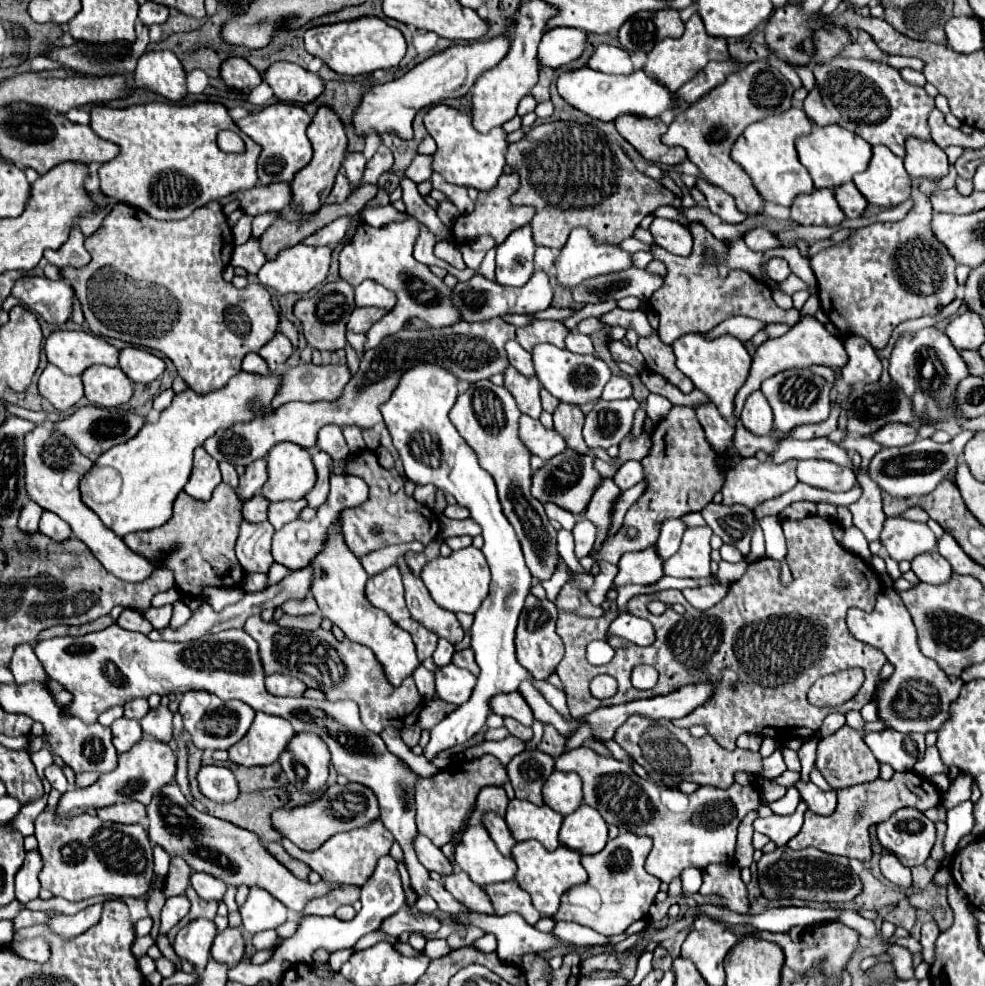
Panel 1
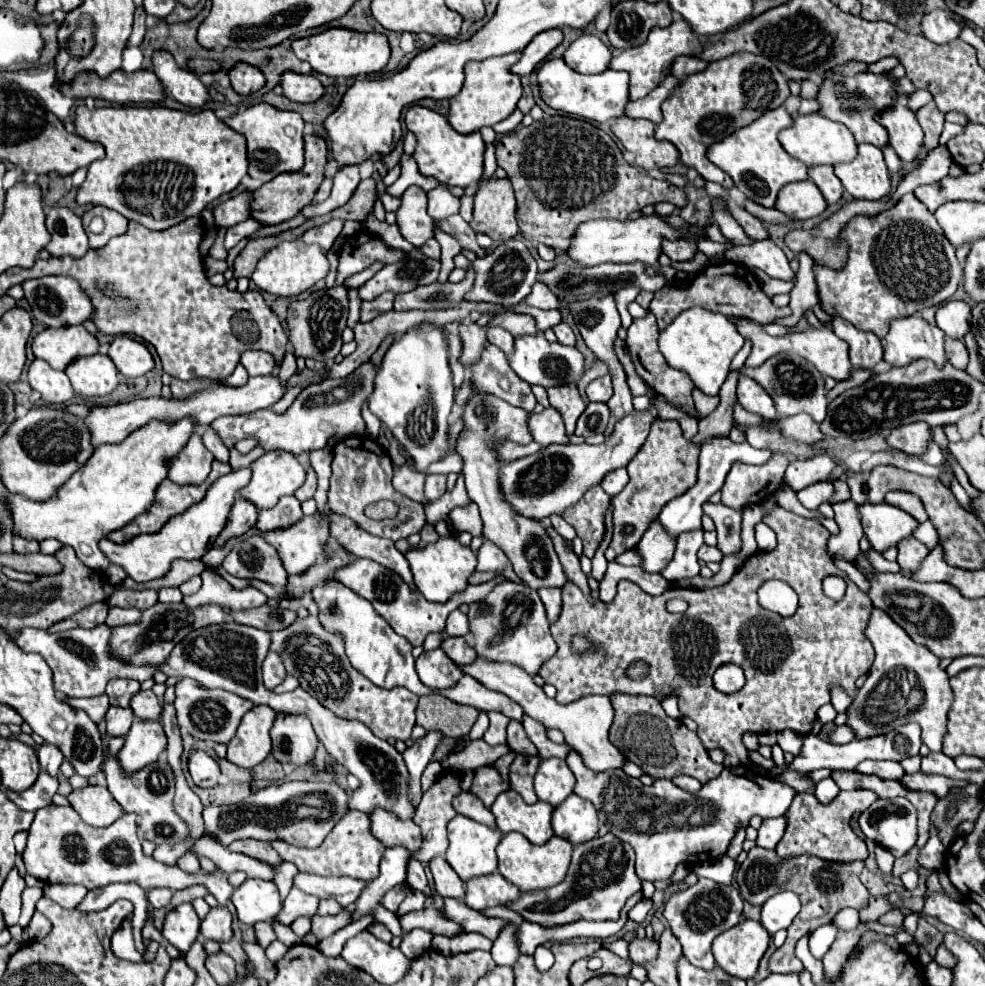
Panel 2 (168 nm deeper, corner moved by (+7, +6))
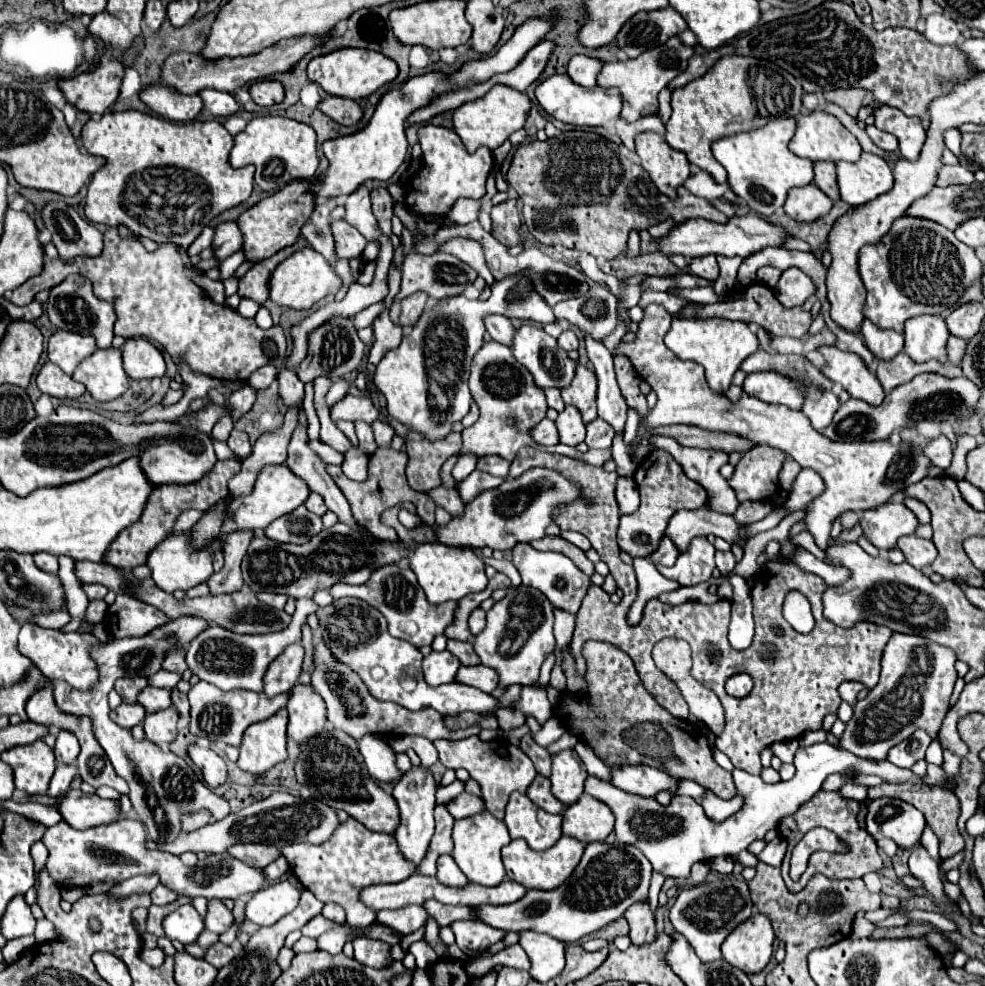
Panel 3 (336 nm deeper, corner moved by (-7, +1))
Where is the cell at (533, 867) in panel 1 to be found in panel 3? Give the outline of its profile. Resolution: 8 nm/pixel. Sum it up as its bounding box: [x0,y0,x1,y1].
[502,837,586,891]

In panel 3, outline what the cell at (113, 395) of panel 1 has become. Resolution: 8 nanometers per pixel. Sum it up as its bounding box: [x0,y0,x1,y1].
[72,349,130,401]

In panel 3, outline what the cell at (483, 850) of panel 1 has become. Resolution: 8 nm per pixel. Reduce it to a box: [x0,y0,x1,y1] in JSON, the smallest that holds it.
[452,813,512,887]

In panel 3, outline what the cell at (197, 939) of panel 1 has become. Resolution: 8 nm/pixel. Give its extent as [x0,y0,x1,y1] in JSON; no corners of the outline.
[164,905,204,945]

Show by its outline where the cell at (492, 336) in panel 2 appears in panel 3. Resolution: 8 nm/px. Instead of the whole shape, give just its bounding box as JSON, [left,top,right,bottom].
[486,315,516,347]

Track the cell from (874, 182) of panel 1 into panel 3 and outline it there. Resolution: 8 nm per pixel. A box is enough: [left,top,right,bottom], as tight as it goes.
[836,153,894,205]

